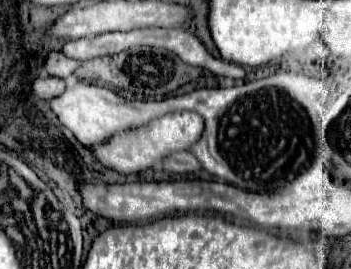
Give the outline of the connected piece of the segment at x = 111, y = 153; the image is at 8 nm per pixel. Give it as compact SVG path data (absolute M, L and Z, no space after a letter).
M174 111L166 117L160 117L148 123L144 129L134 129L128 133L114 135L106 145L94 145L92 153L100 159L102 165L118 171L118 173L138 173L150 169L154 163L160 163L162 157L170 155L172 151L188 149L196 139L200 139L204 129L204 119L192 111Z

